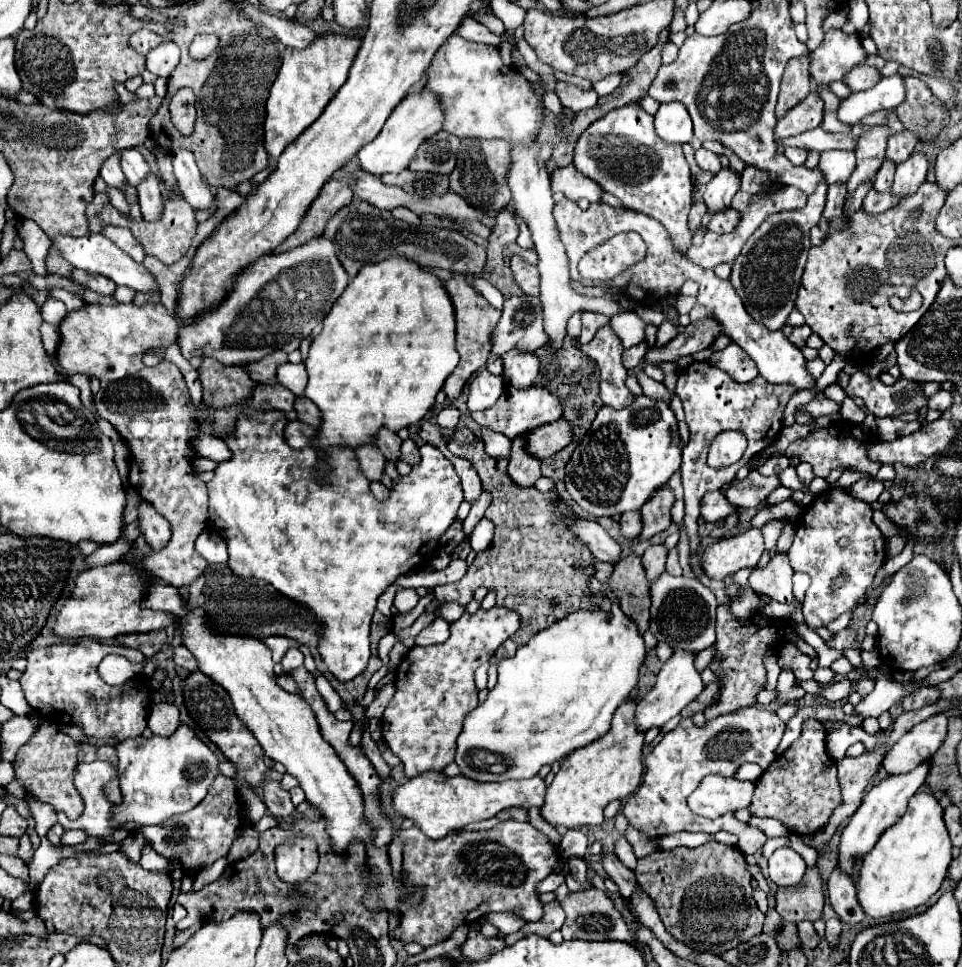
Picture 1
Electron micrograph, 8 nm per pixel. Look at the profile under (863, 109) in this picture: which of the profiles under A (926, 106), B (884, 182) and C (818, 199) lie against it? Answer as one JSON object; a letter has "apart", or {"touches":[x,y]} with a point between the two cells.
{"A":{"touches":[904,92]},"B":"apart","C":"apart"}

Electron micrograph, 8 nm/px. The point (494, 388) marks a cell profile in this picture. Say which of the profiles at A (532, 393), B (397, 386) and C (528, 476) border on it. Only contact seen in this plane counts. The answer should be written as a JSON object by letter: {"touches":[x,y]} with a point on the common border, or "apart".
{"A":{"touches":[490,405]},"B":"apart","C":"apart"}

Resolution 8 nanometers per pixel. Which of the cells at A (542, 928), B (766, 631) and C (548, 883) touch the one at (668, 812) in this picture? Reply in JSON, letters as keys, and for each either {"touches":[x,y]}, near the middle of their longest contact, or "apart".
{"A":"apart","B":{"touches":[731,712]},"C":"apart"}

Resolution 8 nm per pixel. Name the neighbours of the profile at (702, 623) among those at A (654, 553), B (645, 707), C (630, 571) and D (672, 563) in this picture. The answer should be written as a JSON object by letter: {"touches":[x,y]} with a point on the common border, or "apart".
{"A":{"touches":[657,576]},"B":{"touches":[685,650]},"C":{"touches":[649,606]},"D":{"touches":[673,575]}}

